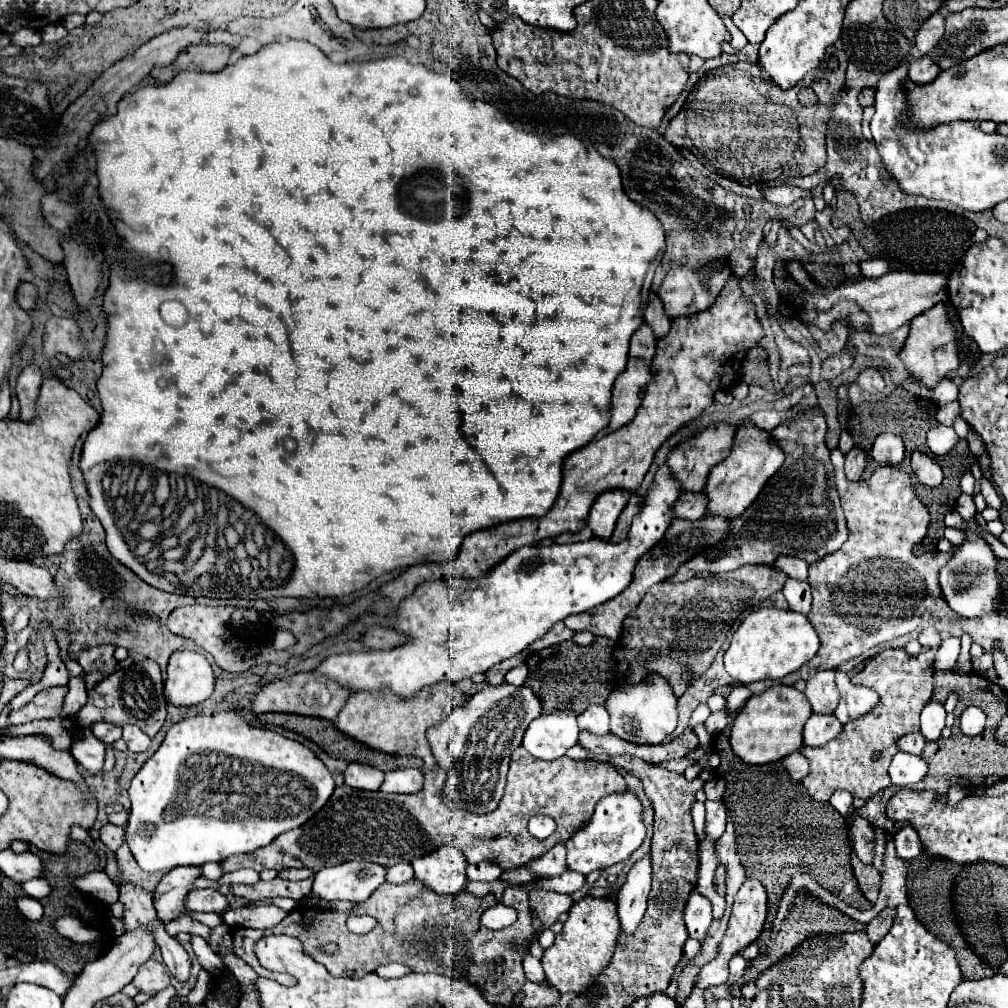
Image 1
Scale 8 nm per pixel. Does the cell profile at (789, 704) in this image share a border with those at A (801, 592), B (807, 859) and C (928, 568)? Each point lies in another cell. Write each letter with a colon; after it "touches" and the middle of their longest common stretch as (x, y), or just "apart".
A: apart
B: touches (740, 758)
C: touches (784, 684)

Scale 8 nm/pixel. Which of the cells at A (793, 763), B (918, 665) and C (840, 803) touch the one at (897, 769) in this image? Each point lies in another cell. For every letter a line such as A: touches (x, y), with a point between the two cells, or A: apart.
A: apart
B: touches (888, 768)
C: apart

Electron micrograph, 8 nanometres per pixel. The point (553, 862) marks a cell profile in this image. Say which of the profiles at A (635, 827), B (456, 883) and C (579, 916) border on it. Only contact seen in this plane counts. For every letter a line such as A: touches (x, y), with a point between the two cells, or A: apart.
A: touches (566, 857)
B: apart
C: apart

